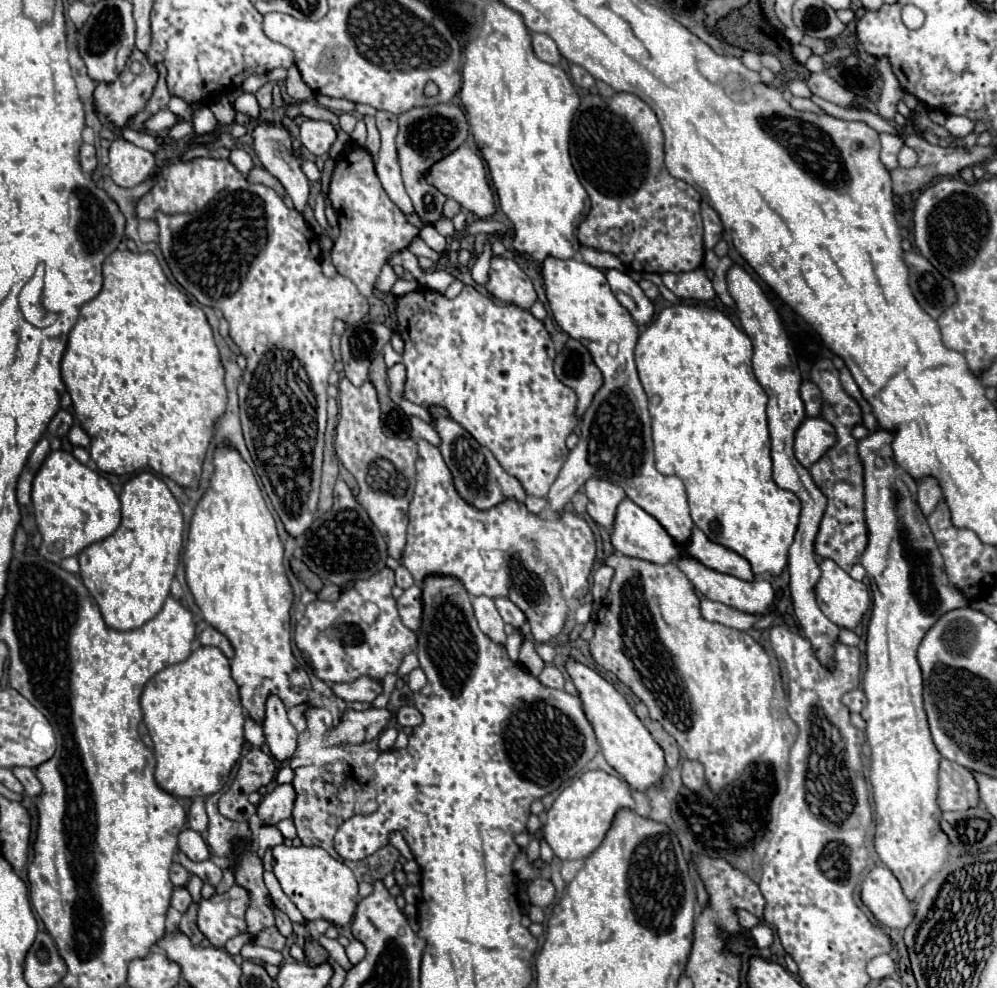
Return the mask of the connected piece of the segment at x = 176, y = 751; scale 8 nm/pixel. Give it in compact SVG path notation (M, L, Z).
M198 647L186 661L162 669L146 683L140 705L144 723L154 741L154 779L160 789L178 799L208 797L212 793L218 793L226 785L232 767L240 757L246 719L244 707L238 697L238 687L230 677L230 663L224 653L216 647Z

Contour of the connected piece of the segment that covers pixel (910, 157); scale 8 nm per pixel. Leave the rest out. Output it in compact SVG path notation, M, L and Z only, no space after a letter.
M902 147L902 151L898 153L898 163L900 163L900 167L912 167L912 165L916 165L916 153L910 149L910 147Z

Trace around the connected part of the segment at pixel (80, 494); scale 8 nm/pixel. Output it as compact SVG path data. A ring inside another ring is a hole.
M52 451L44 461L32 483L32 503L38 531L42 533L40 555L52 563L78 555L92 541L102 541L121 522L120 499L110 483L66 451Z

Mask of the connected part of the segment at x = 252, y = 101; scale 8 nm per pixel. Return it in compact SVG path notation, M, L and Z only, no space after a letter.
M250 93L238 95L236 101L234 101L234 109L240 111L240 113L246 113L246 115L250 115L250 117L258 117L258 115L260 115L258 101L256 101L256 97L250 95Z

